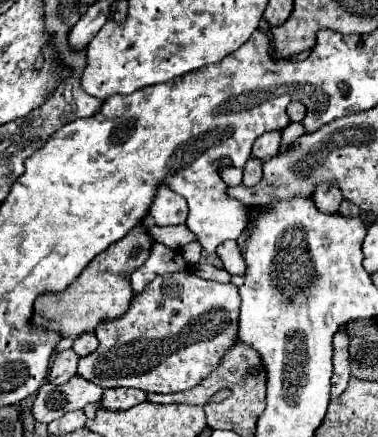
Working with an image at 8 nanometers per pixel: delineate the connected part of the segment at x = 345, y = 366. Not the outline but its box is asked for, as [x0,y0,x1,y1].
[332,326,350,398]

